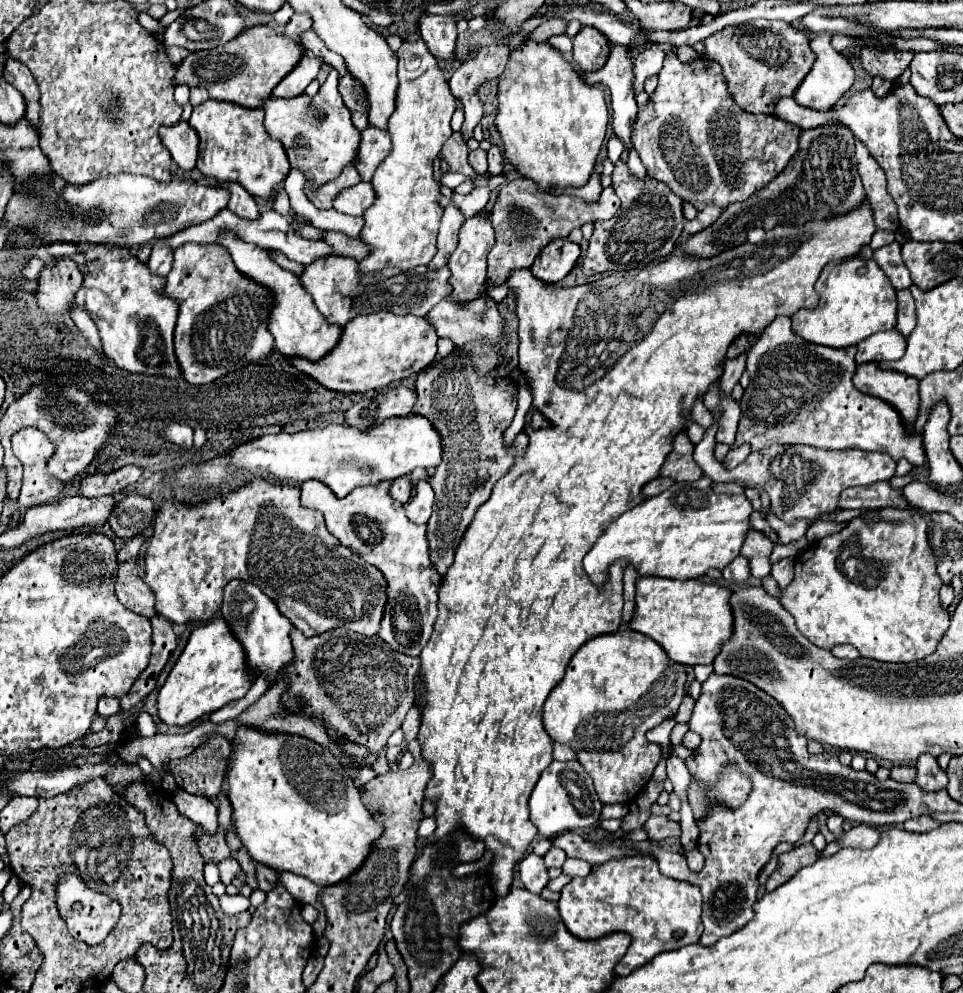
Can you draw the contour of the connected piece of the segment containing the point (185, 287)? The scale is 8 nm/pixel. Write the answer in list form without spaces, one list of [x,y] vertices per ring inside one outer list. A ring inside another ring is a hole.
[[[182,244],[182,248],[176,248],[164,294],[178,302],[174,352],[180,376],[186,382],[208,384],[240,366],[260,362],[272,352],[274,340],[268,332],[272,294],[244,278],[226,248],[218,244]]]

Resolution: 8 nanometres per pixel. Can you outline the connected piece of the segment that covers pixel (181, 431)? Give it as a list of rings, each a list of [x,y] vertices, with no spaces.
[[[168,424],[168,432],[164,432],[164,440],[184,448],[192,448],[192,428],[188,428],[188,424]]]

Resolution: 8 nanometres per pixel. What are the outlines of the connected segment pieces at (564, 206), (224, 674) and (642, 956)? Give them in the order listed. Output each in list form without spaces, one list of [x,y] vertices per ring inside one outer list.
[[[518,178],[504,184],[492,210],[496,244],[488,256],[488,284],[490,286],[504,284],[514,270],[530,268],[534,264],[534,258],[540,254],[540,250],[552,240],[566,238],[570,230],[580,228],[586,222],[608,220],[616,212],[618,212],[618,196],[610,186],[602,190],[600,200],[588,204],[586,200],[576,200],[576,196],[540,192],[536,184],[532,184],[532,180],[528,178]]]
[[[214,618],[208,624],[192,630],[184,652],[176,660],[164,686],[158,692],[158,718],[168,726],[194,724],[196,720],[220,710],[228,702],[242,698],[252,686],[254,678],[256,676],[246,668],[244,650],[228,630],[228,624],[222,618]]]
[[[650,856],[610,860],[592,868],[586,878],[572,878],[572,882],[562,888],[558,908],[568,932],[580,940],[596,940],[614,932],[624,932],[632,938],[628,952],[614,968],[616,976],[628,976],[656,954],[696,944],[700,940],[700,890],[688,882],[662,876],[656,860]]]

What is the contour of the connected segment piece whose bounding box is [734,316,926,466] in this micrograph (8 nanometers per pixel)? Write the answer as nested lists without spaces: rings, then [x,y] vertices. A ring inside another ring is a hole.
[[[776,316],[776,320],[766,328],[766,332],[758,338],[758,342],[750,348],[748,352],[748,360],[746,360],[746,370],[750,374],[750,384],[744,390],[744,396],[740,400],[740,408],[742,408],[742,418],[740,418],[740,426],[738,426],[738,434],[736,434],[736,442],[734,446],[742,446],[742,444],[750,444],[752,450],[760,450],[764,446],[772,446],[772,444],[808,444],[808,446],[816,446],[816,448],[828,448],[828,450],[836,450],[836,448],[858,448],[858,450],[880,450],[890,454],[894,460],[906,458],[912,466],[922,466],[926,452],[922,448],[922,438],[908,434],[904,422],[900,420],[900,414],[884,400],[876,398],[876,396],[868,396],[862,394],[858,388],[854,390],[852,384],[852,376],[854,376],[854,354],[856,354],[856,346],[852,348],[828,348],[828,346],[818,346],[818,344],[810,344],[806,340],[802,340],[800,336],[796,336],[796,332],[792,332],[792,322],[788,316]]]

